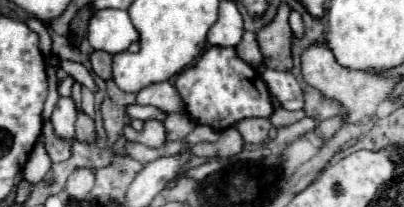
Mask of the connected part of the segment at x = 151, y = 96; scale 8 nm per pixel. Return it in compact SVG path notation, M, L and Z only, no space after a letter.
M158 82L158 84L150 84L142 88L136 94L136 102L156 106L164 112L182 112L184 110L180 96L170 82Z

